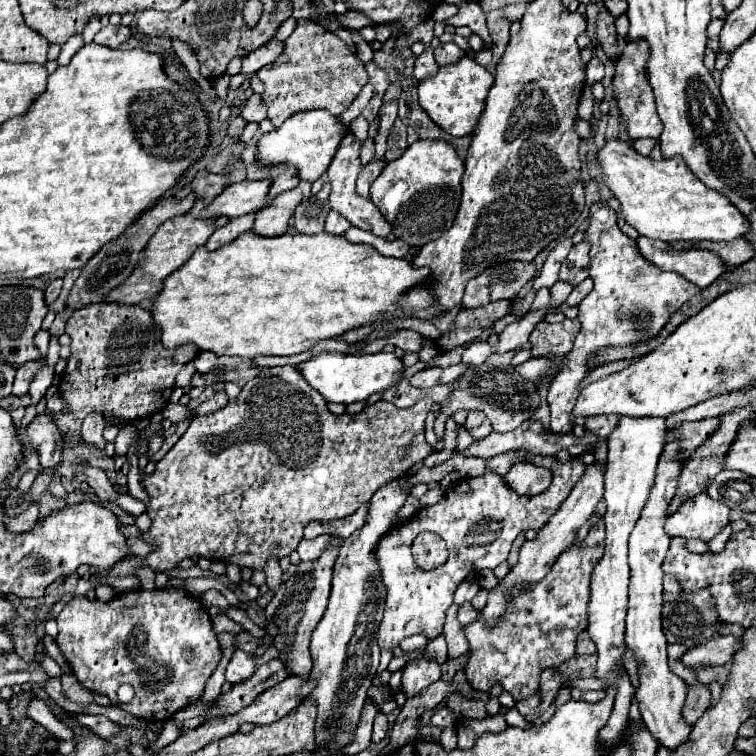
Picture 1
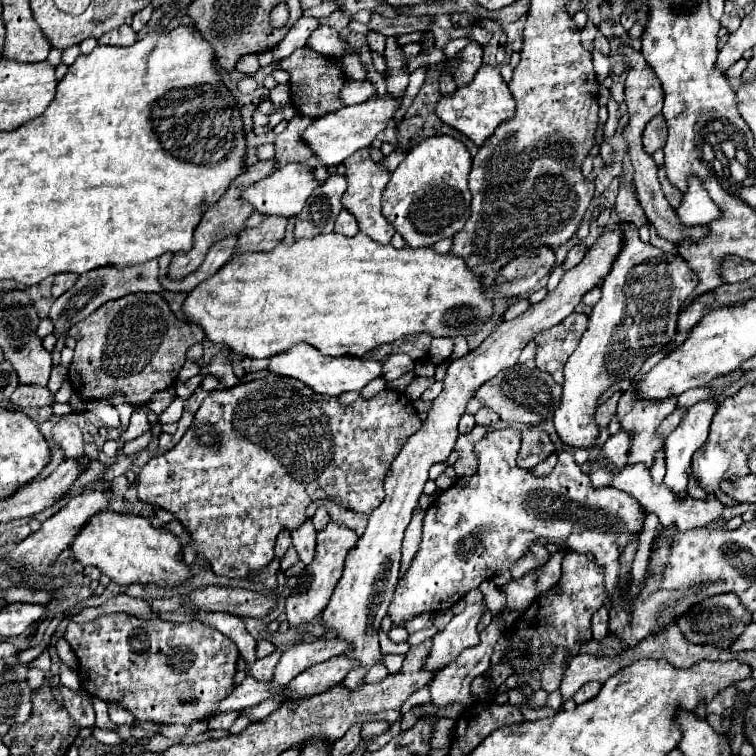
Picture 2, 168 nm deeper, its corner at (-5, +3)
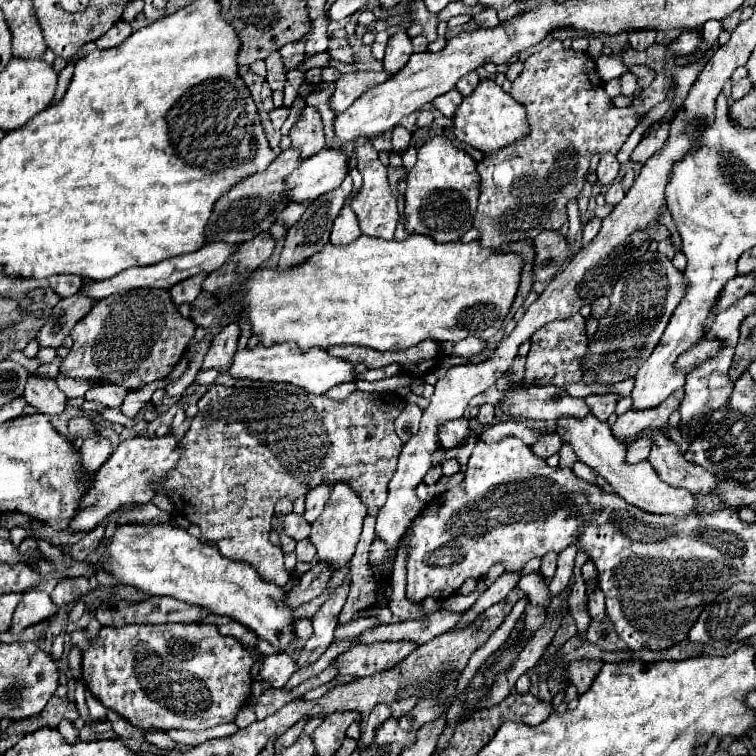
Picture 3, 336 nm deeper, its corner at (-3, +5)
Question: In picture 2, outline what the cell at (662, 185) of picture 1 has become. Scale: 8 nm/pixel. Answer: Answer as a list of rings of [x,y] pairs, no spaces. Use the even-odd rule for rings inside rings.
[[[689,179],[689,189],[681,199],[681,205],[675,209],[683,225],[707,225],[719,217],[719,209],[699,183],[699,179]]]

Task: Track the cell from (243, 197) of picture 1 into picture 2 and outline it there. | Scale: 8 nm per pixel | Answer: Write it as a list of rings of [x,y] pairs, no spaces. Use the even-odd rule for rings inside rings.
[[[291,163],[281,169],[277,169],[271,177],[251,185],[245,193],[243,199],[247,199],[255,211],[265,213],[265,215],[281,215],[281,217],[295,217],[301,213],[305,201],[311,197],[311,193],[319,187],[321,183],[313,175],[313,167],[301,165],[301,163]]]

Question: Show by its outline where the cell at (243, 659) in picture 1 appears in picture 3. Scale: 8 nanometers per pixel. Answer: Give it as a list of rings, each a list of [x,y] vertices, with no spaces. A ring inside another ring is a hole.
[[[273,653],[263,657],[259,677],[263,677],[271,687],[283,687],[297,669],[297,663],[287,653]]]

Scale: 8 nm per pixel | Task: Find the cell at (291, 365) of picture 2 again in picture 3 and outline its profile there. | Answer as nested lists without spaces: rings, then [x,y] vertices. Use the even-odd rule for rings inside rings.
[[[293,341],[271,345],[271,347],[257,345],[255,349],[237,351],[229,373],[233,377],[239,377],[239,379],[293,383],[293,385],[303,387],[303,389],[307,389],[309,393],[315,393],[315,395],[323,395],[339,383],[347,383],[347,381],[357,379],[351,361],[345,361],[345,359],[339,359],[339,357],[329,357],[329,353],[325,349],[317,349],[317,347],[303,351],[297,345],[293,345]]]

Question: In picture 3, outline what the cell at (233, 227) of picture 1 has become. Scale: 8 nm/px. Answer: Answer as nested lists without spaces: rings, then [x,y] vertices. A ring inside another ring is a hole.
[[[197,273],[185,281],[179,281],[177,285],[171,287],[171,297],[173,297],[173,303],[179,305],[179,303],[193,303],[195,297],[201,293],[201,285],[205,281],[207,273]]]

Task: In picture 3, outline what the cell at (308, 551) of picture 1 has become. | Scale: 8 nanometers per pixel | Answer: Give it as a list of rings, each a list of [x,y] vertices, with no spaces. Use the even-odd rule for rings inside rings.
[[[289,513],[289,515],[283,519],[283,531],[285,531],[285,535],[293,537],[295,541],[307,539],[307,537],[309,537],[309,529],[311,529],[311,525],[309,525],[303,517],[299,517],[299,515],[295,515],[295,513]]]

